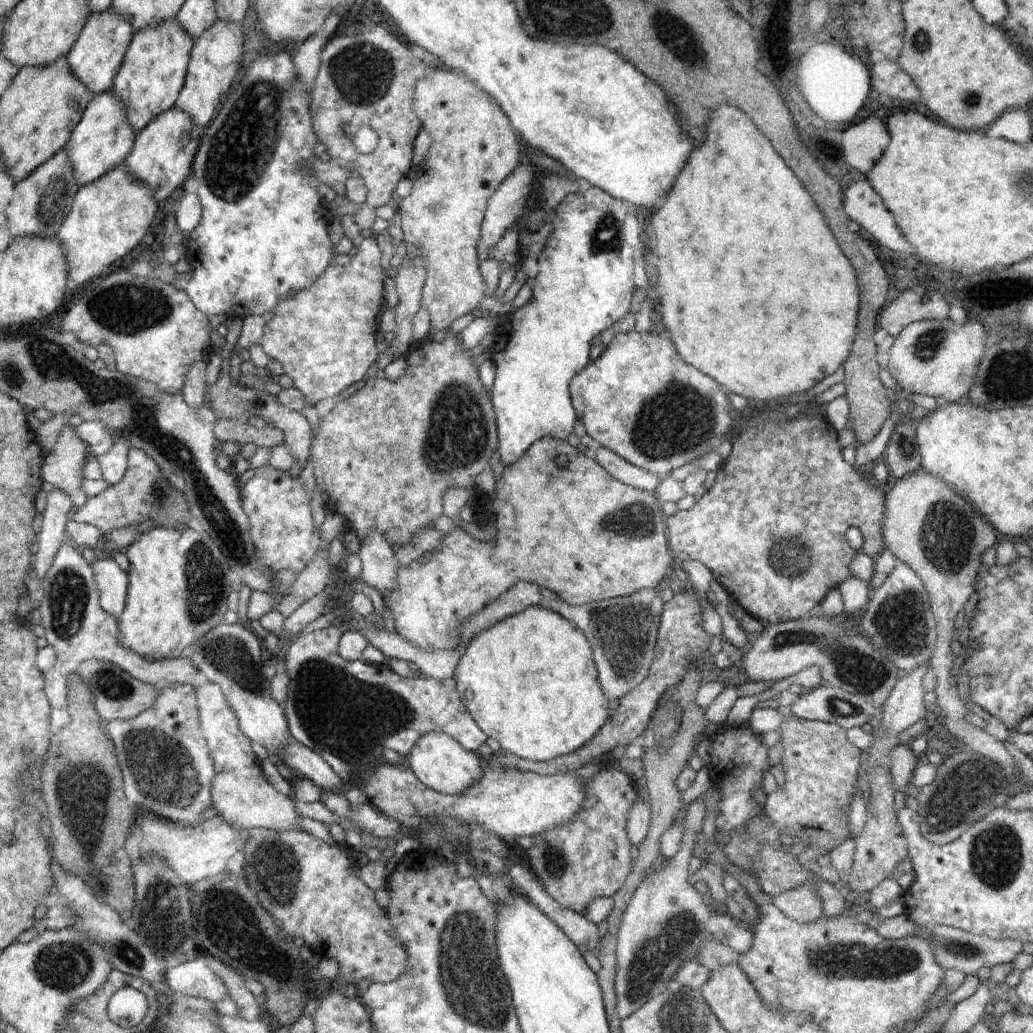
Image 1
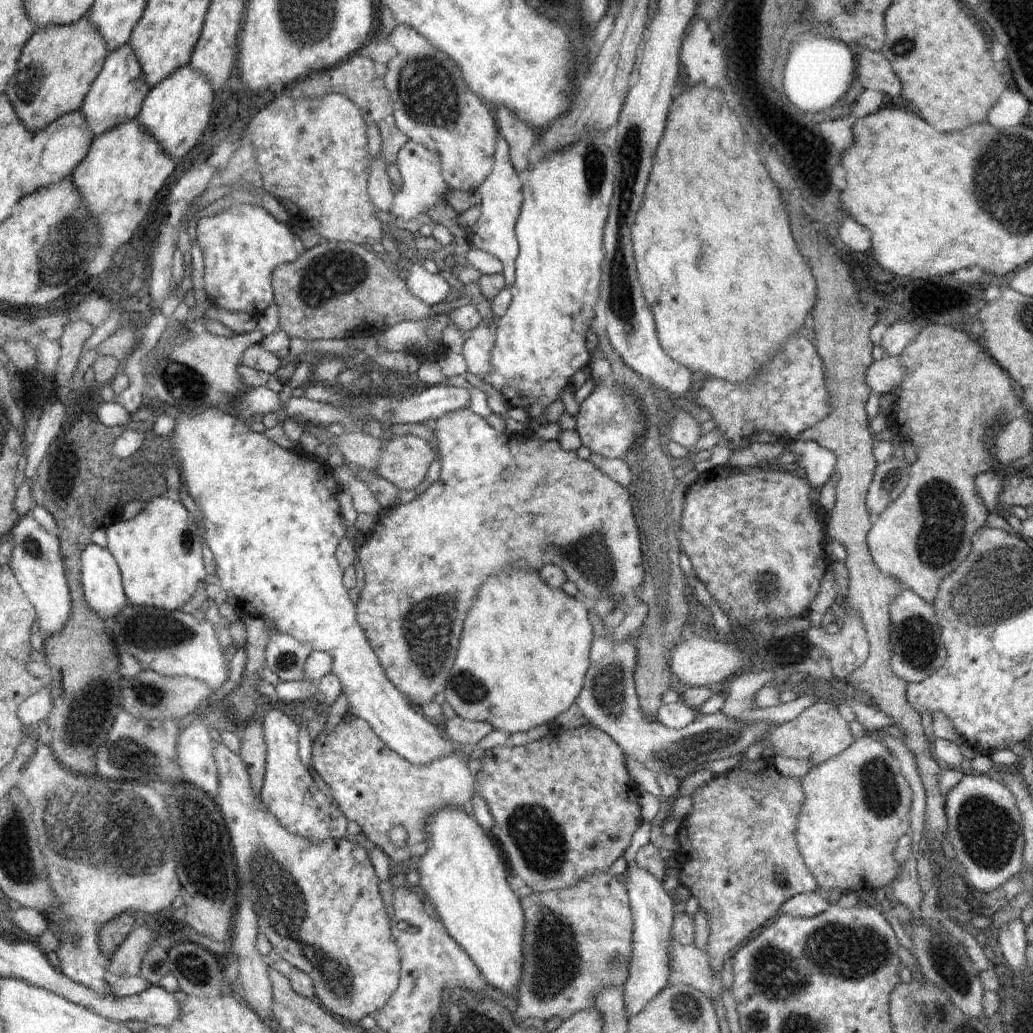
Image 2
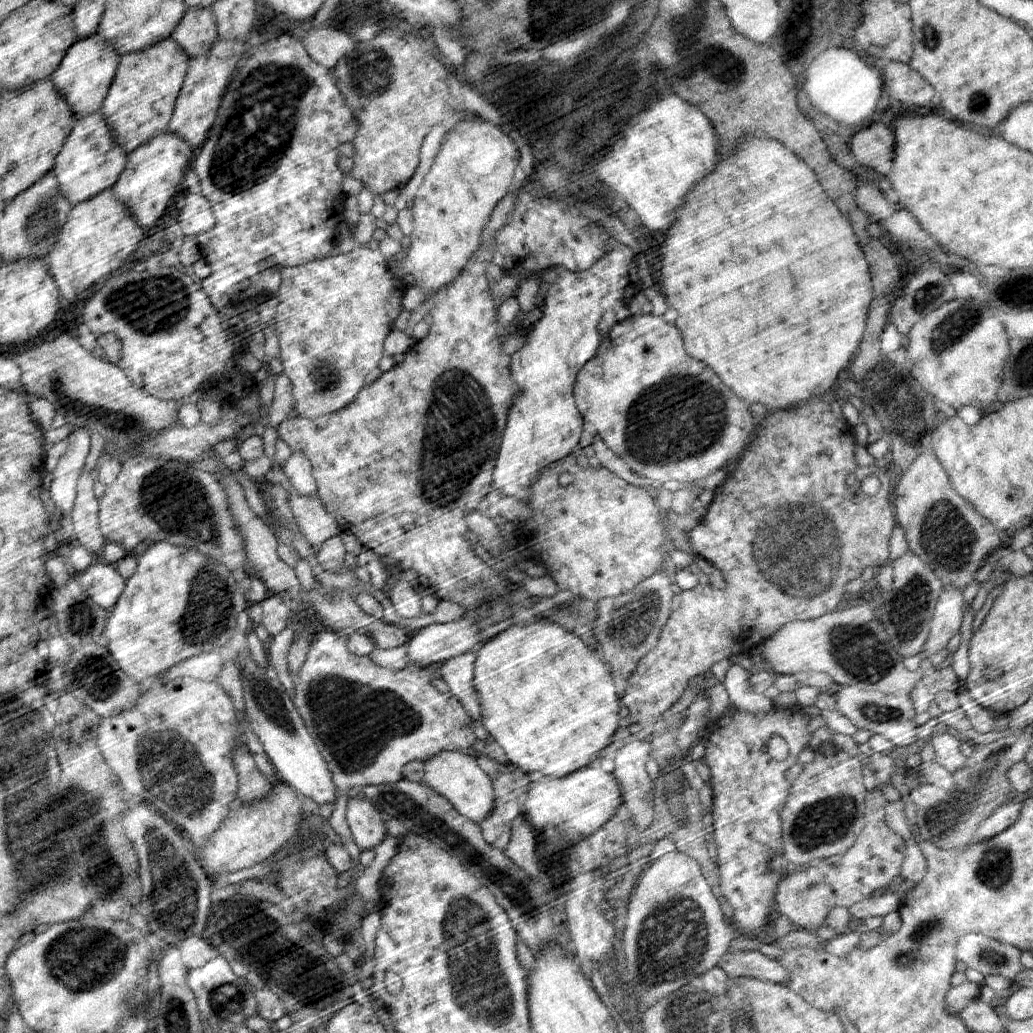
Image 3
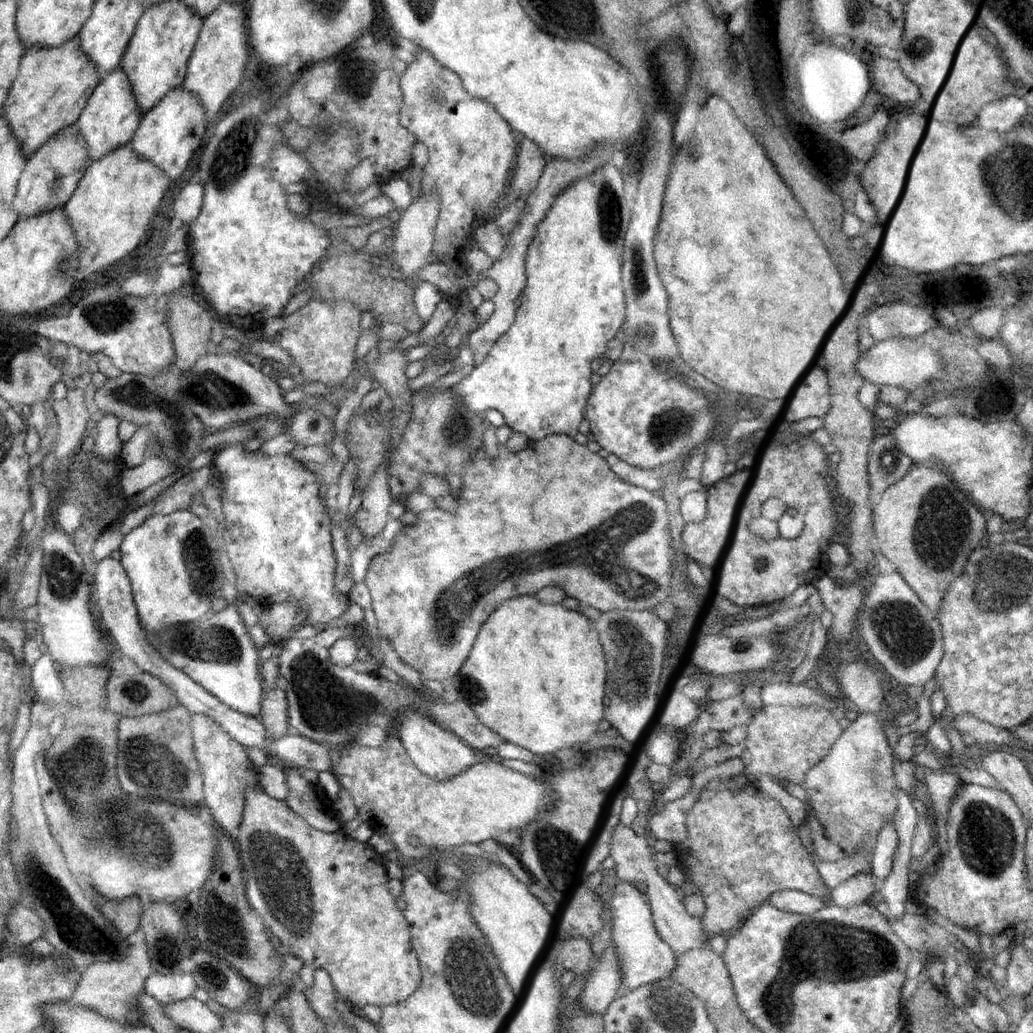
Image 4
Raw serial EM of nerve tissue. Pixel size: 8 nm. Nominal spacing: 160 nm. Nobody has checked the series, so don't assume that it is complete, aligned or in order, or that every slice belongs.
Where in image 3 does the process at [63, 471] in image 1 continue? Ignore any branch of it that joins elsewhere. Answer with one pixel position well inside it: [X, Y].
[86, 507]

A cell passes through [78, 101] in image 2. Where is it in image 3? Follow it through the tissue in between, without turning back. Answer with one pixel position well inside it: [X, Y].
[21, 140]

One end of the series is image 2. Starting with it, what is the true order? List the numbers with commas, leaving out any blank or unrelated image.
2, 4, 1, 3

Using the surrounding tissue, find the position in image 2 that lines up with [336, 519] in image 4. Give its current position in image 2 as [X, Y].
[333, 517]

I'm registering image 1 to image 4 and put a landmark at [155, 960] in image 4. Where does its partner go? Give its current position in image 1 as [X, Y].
[149, 957]

